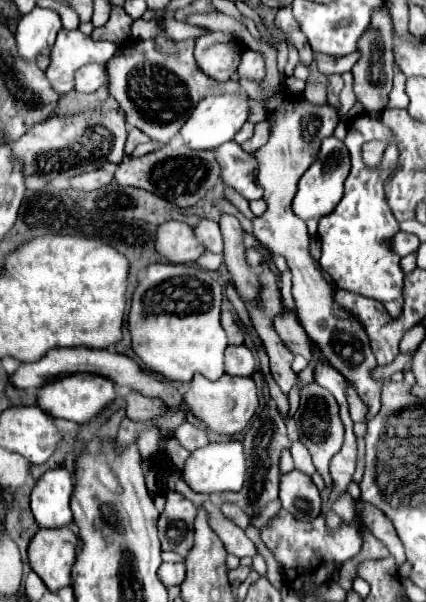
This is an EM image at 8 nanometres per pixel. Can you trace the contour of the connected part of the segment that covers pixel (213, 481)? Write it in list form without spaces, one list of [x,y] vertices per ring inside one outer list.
[[[240,441],[230,443],[210,443],[206,447],[196,449],[184,463],[182,479],[196,493],[224,493],[224,491],[240,491],[246,477],[246,459]]]

